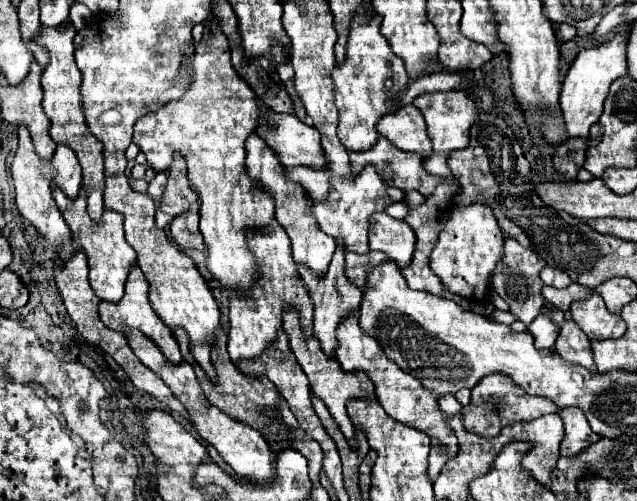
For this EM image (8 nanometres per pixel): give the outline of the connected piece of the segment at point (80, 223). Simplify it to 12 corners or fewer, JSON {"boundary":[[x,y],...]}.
{"boundary":[[52,190],[56,206],[90,266],[100,300],[120,302],[136,264],[124,240],[124,218],[86,214],[86,194],[70,200]]}

